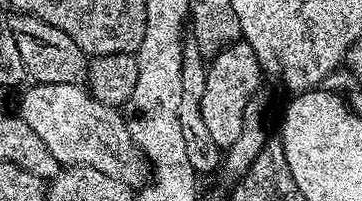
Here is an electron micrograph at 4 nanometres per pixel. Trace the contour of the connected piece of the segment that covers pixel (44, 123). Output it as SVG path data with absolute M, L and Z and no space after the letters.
M41 83L31 85L24 93L21 118L31 126L33 133L37 133L37 137L41 137L41 141L45 141L58 164L91 166L109 177L117 177L122 183L139 185L148 178L149 163L133 141L128 120L123 120L119 111L122 110L116 104L96 98L86 86Z

